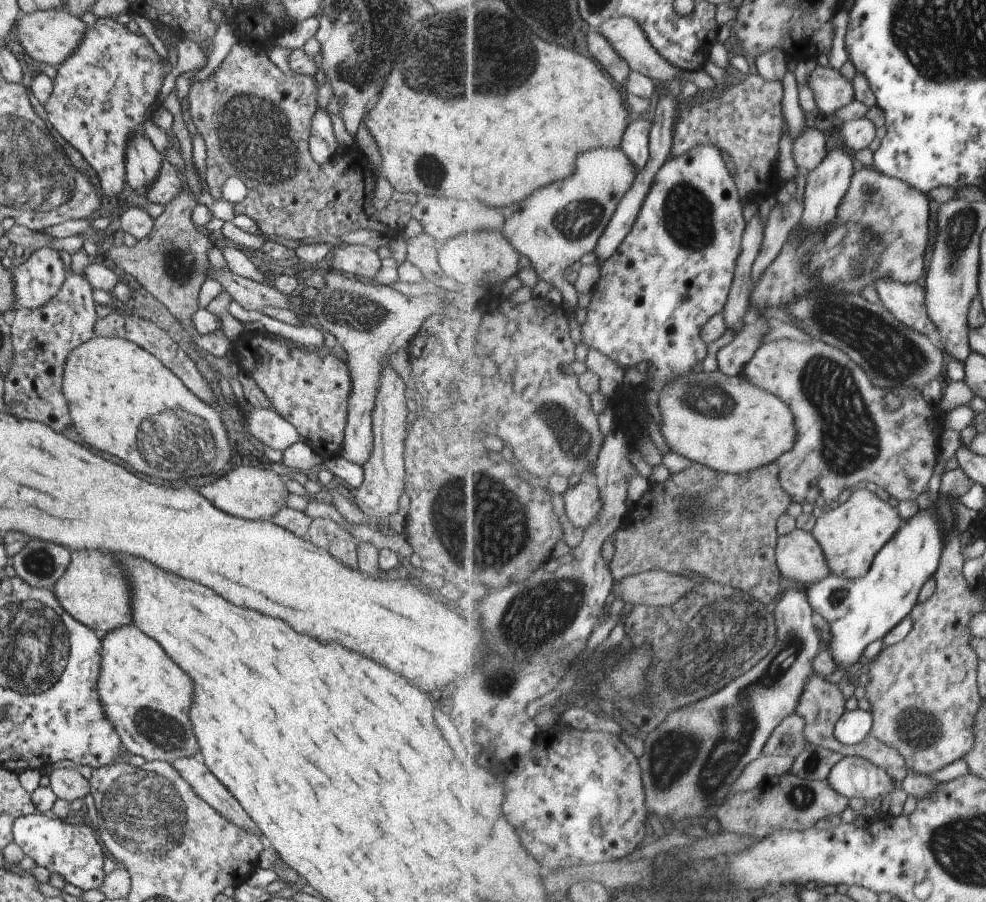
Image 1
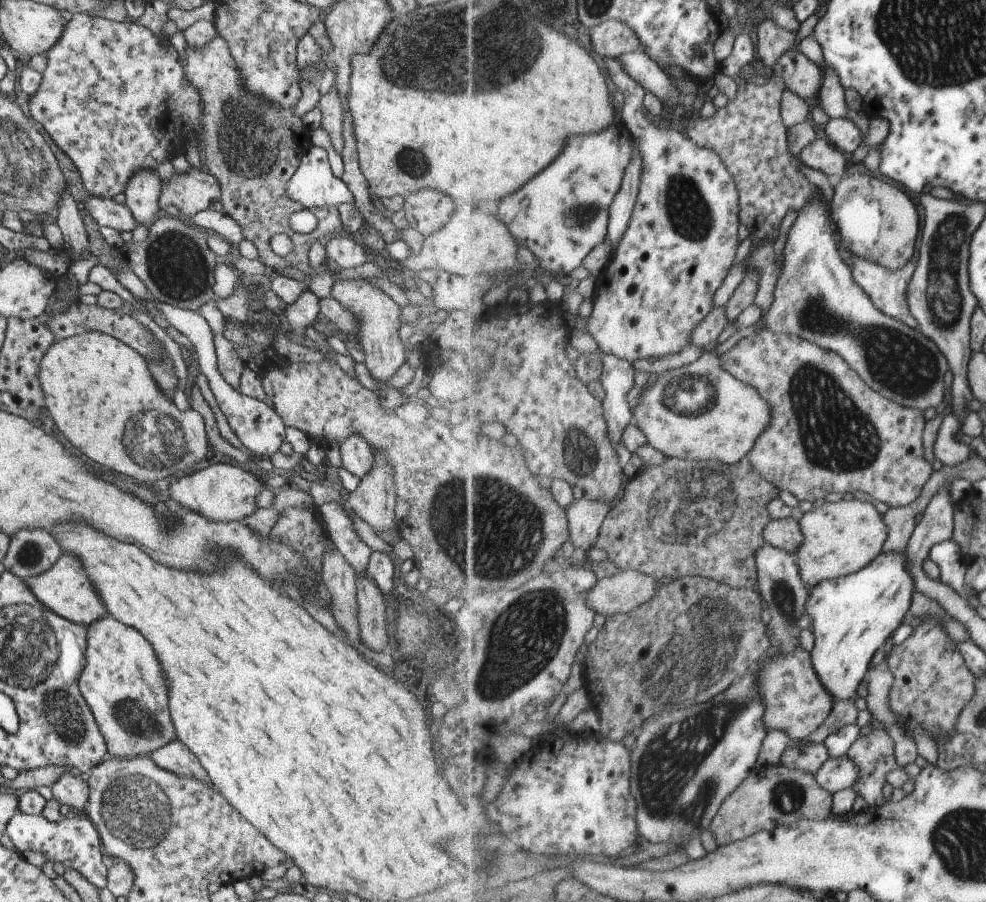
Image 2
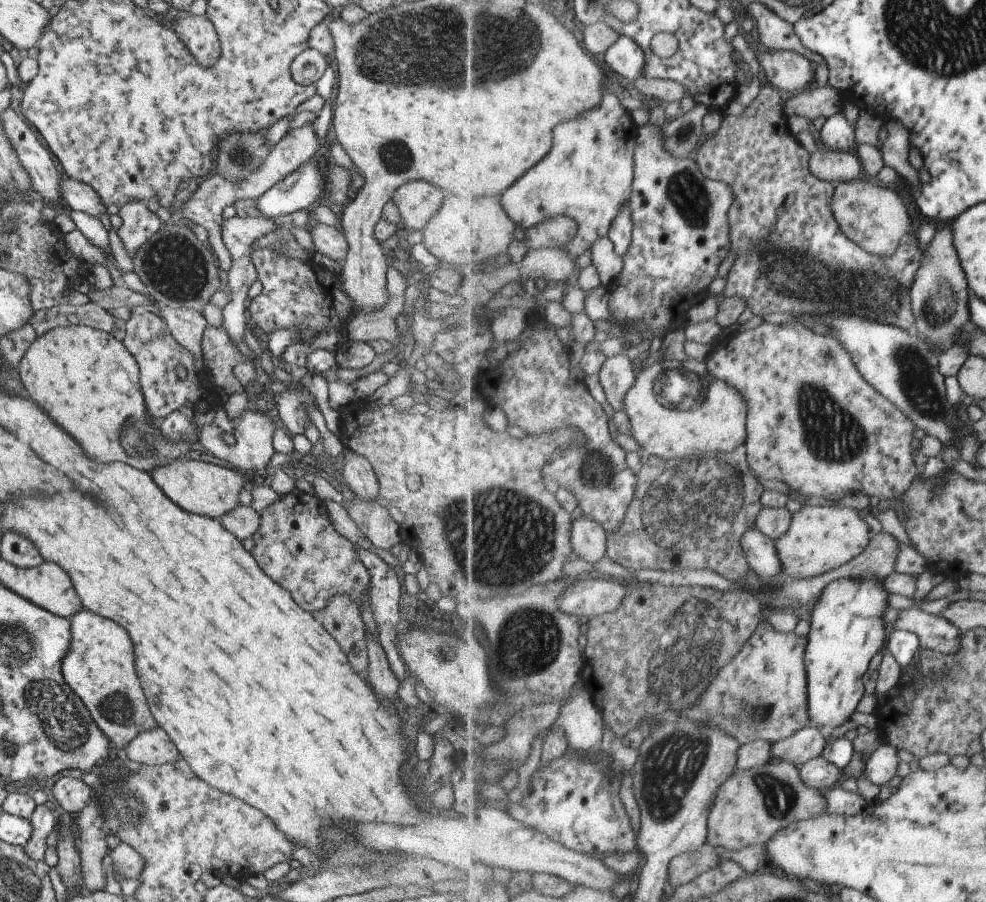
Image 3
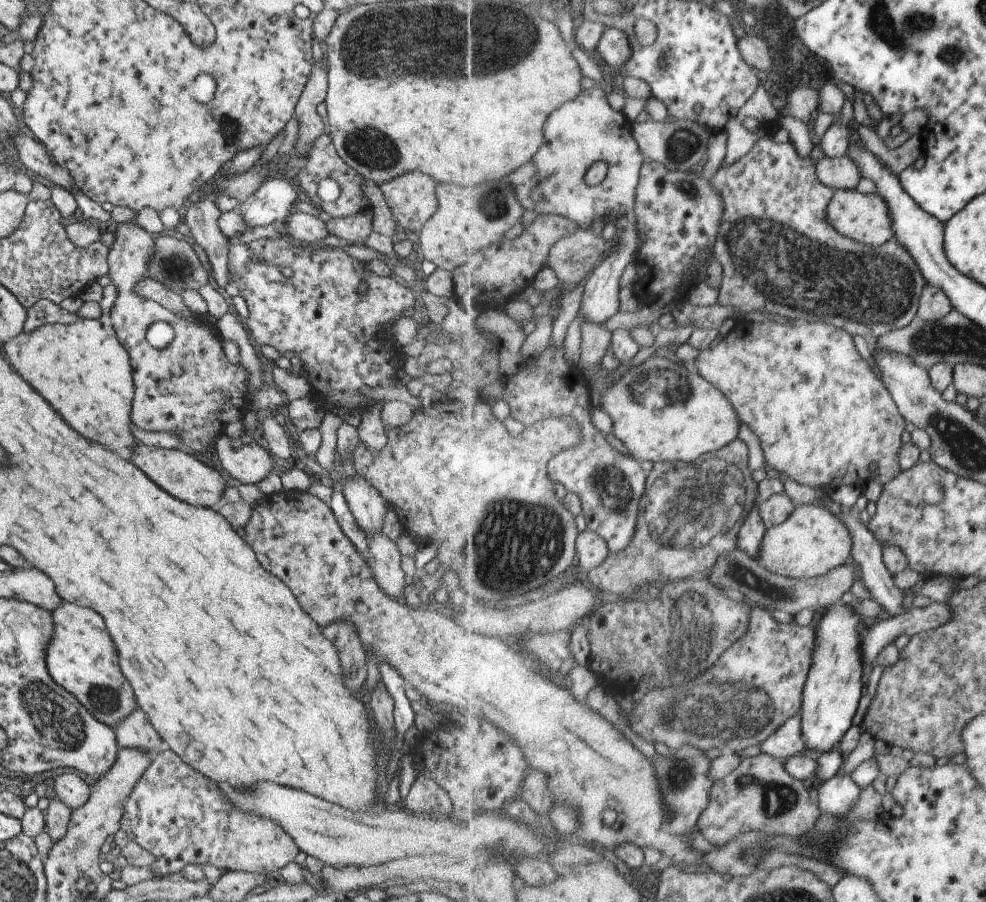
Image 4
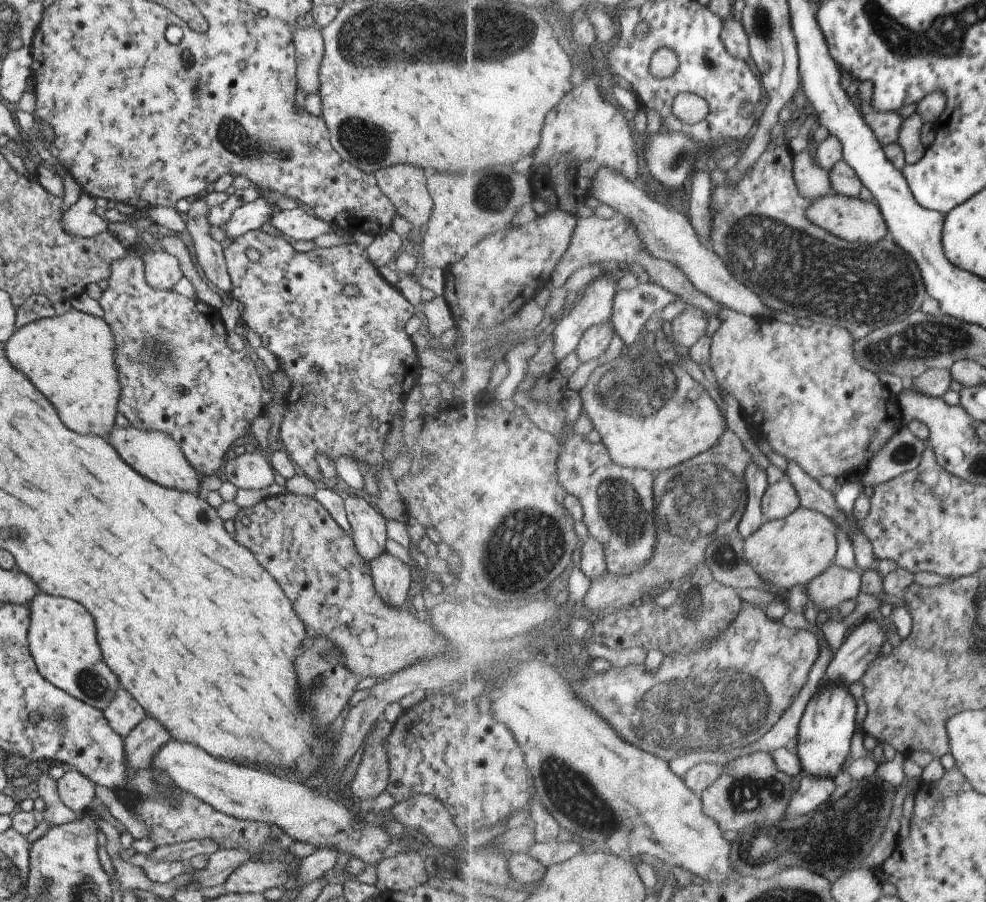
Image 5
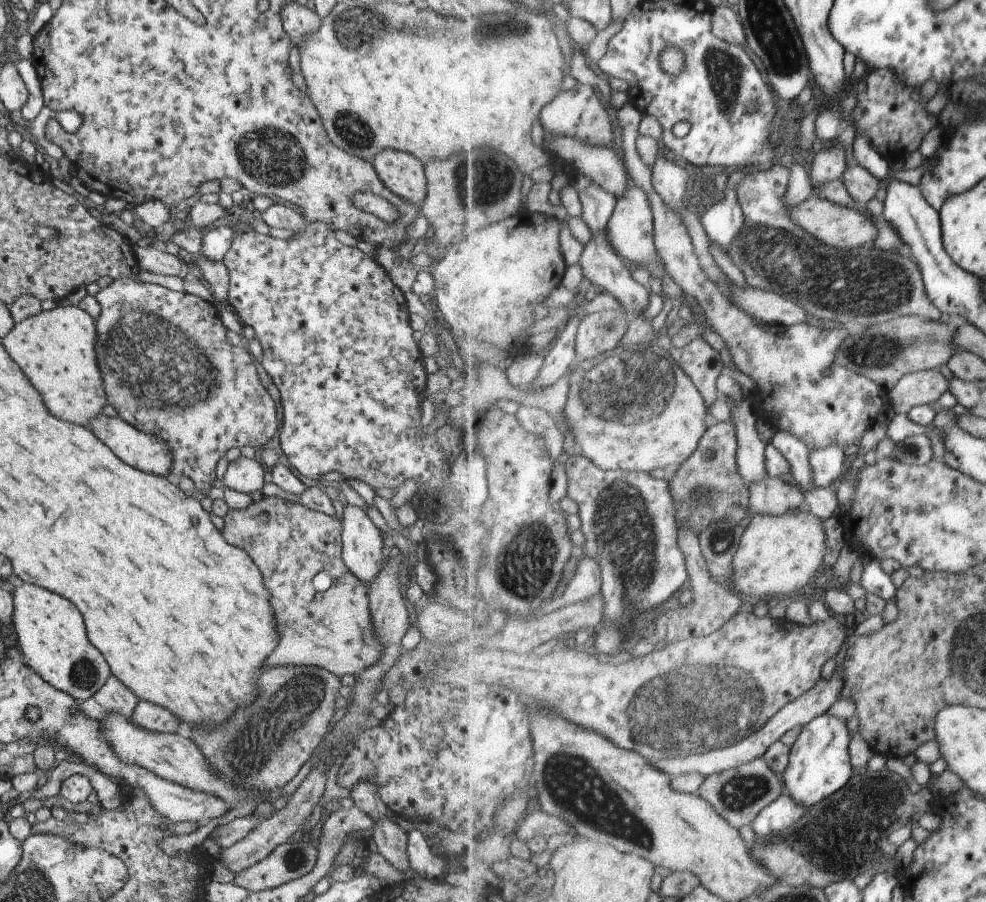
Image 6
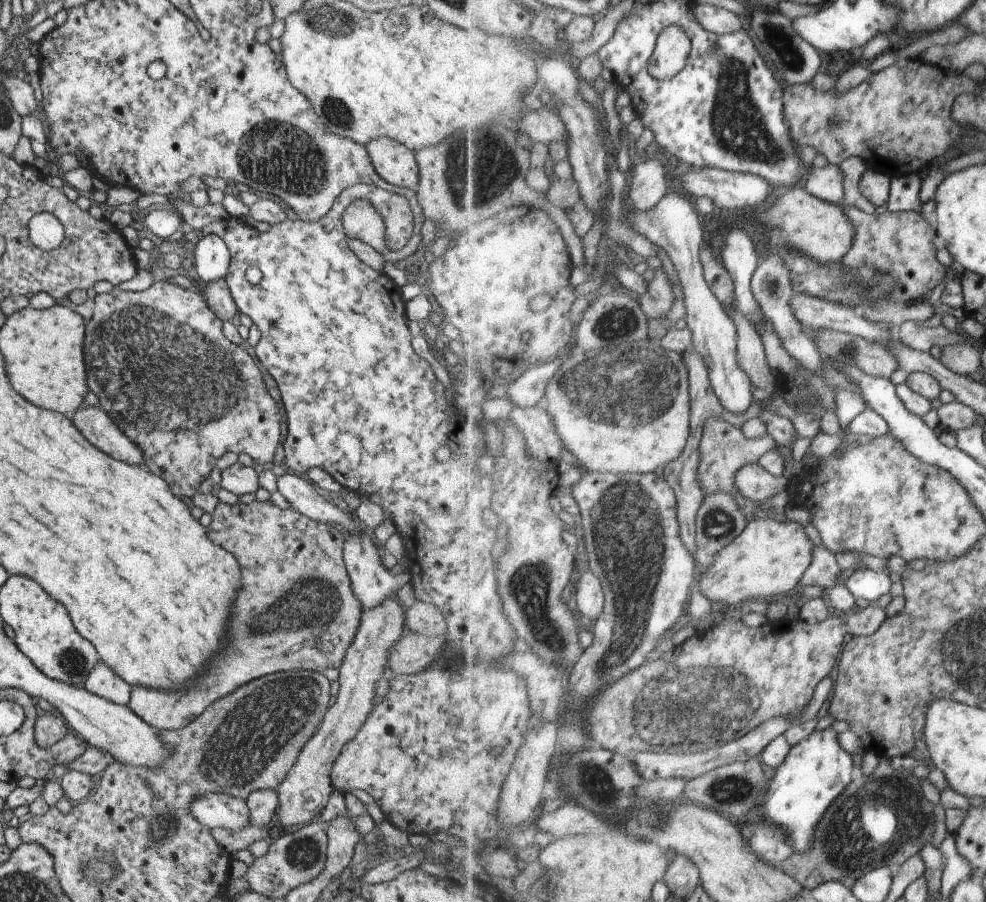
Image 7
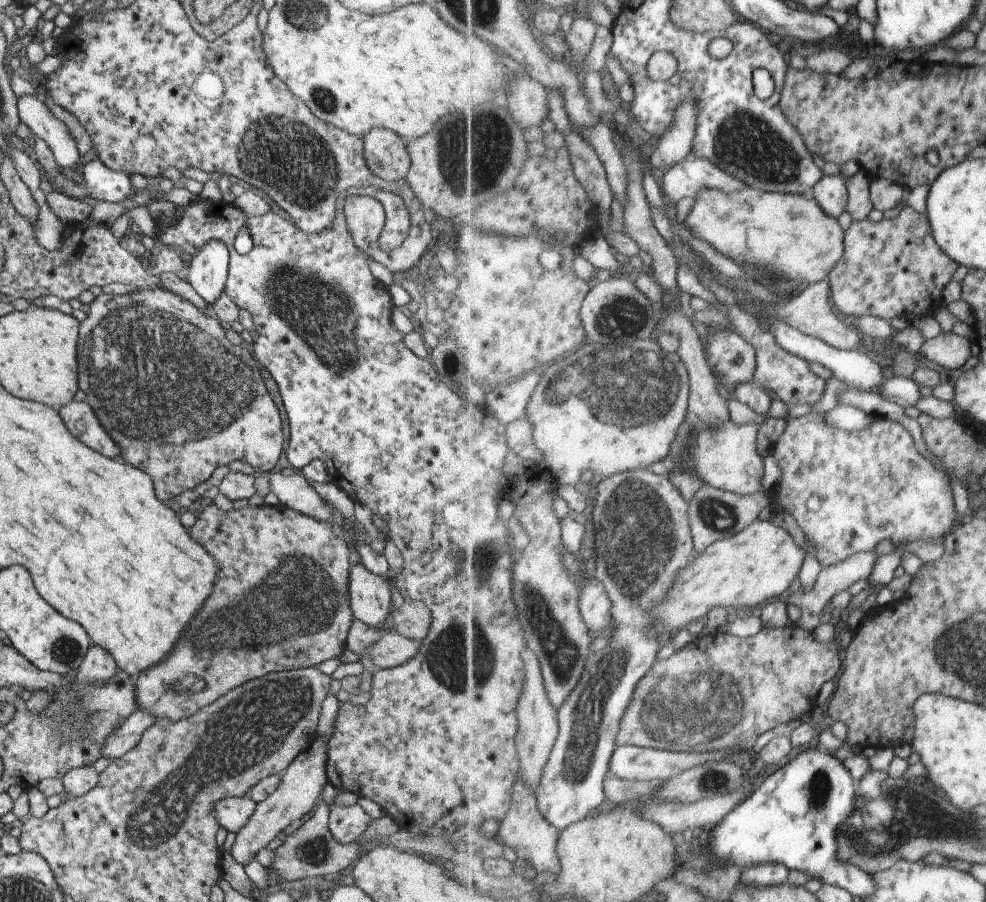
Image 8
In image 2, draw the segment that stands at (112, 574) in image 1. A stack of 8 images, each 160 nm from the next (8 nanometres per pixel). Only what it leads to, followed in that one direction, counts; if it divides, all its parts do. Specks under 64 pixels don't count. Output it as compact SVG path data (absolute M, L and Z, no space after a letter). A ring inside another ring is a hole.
M63 554L53 563L53 566L44 573L25 580L35 598L51 612L66 618L75 624L87 627L93 621L109 616L105 605L97 598L95 588L87 580L81 562L73 554Z

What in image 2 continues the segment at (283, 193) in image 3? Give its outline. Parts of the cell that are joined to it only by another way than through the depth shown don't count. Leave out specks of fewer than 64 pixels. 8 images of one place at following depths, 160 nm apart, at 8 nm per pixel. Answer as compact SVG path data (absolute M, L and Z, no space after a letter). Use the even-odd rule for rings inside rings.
M312 144L286 183L286 195L306 209L347 203L350 190L329 169L327 152Z

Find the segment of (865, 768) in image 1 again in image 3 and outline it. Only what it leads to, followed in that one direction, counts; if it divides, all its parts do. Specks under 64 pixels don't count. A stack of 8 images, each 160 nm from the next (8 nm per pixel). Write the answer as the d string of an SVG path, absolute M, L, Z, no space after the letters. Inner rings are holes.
M825 756L810 760L800 767L803 780L810 786L821 790L831 790L839 785L845 772Z

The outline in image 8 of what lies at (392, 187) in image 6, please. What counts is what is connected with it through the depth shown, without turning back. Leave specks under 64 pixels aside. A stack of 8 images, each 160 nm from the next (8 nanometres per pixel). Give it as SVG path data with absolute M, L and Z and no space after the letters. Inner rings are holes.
M372 128L361 139L364 163L376 177L387 182L404 180L410 158L399 135L389 129Z

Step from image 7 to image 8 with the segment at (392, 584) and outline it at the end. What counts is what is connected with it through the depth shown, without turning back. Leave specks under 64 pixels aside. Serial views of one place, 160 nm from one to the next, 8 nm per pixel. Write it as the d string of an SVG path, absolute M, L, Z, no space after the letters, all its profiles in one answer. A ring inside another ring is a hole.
M353 559L347 577L347 588L352 618L364 622L370 627L379 627L388 623L391 613L391 590L389 584L394 580L388 580L369 572L357 559Z

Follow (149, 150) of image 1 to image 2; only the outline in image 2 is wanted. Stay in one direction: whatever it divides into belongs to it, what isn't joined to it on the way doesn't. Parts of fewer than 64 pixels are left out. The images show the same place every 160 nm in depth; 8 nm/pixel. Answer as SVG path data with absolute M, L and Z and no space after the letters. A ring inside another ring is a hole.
M153 169L135 171L126 182L124 205L130 210L136 224L148 227L153 222L152 216L160 213L157 204L159 193L160 182Z

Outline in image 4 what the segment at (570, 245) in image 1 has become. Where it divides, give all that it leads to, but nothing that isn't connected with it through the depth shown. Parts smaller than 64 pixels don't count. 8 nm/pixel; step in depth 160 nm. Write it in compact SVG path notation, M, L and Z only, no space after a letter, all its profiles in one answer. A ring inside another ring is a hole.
M602 84L583 89L575 100L560 106L547 120L545 142L537 156L531 164L525 164L525 168L519 168L509 176L517 200L525 210L532 210L537 215L563 215L587 230L602 221L605 227L617 222L619 217L632 216L636 207L636 188L647 158L633 134L633 122L621 111L613 110L607 100L607 90ZM599 160L608 165L607 175L601 184L587 186L585 174L591 164Z

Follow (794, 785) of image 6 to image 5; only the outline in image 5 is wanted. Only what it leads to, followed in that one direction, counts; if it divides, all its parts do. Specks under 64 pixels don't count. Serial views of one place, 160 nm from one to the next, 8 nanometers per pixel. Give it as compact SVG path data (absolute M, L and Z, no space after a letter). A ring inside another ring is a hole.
M825 685L818 688L816 695L809 701L800 722L798 755L807 775L837 776L851 754L853 734L856 734L855 716L857 702L847 685Z

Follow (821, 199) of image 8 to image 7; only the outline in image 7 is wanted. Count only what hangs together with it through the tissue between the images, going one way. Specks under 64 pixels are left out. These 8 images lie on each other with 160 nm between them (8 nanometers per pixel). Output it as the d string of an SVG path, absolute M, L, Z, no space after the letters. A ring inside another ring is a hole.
M828 164L823 168L812 168L812 174L808 176L806 183L807 192L823 201L840 204L843 200L843 172L839 166Z

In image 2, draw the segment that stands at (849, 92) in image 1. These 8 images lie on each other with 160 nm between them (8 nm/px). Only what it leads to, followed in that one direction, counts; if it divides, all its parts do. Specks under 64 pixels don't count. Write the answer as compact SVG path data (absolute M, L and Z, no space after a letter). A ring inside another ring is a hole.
M795 50L786 52L772 70L774 75L779 76L785 81L787 89L791 89L795 94L801 96L801 98L809 98L811 100L813 96L817 96L816 98L819 99L825 80L823 68L820 64L815 64L813 60L809 60L805 54Z

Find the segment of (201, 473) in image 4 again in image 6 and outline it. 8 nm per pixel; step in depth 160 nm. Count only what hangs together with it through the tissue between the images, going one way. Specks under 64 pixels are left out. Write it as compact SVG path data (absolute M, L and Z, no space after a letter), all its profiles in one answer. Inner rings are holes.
M99 413L91 422L91 428L93 428L93 434L109 448L113 450L113 454L141 470L141 472L149 472L149 474L157 474L161 477L170 477L169 472L172 465L172 456L170 455L170 448L167 443L157 435L150 432L137 430L134 426L131 426L128 422L118 418L107 417L102 413Z

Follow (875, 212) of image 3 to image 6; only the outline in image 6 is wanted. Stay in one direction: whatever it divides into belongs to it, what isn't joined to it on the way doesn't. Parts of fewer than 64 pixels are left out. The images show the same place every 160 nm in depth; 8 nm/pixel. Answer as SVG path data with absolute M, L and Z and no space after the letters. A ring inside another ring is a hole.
M815 195L792 207L790 214L794 222L801 228L809 231L814 237L822 240L830 247L837 247L838 249L856 249L869 246L875 242L879 234L879 227L876 222L864 212Z

